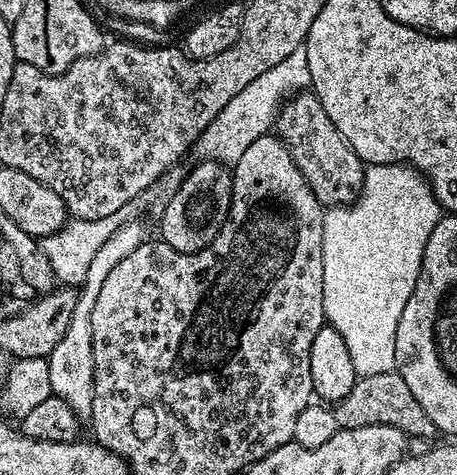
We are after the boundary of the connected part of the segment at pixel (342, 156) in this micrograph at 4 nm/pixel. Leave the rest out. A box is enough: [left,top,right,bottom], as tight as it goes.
[276,90,366,205]

